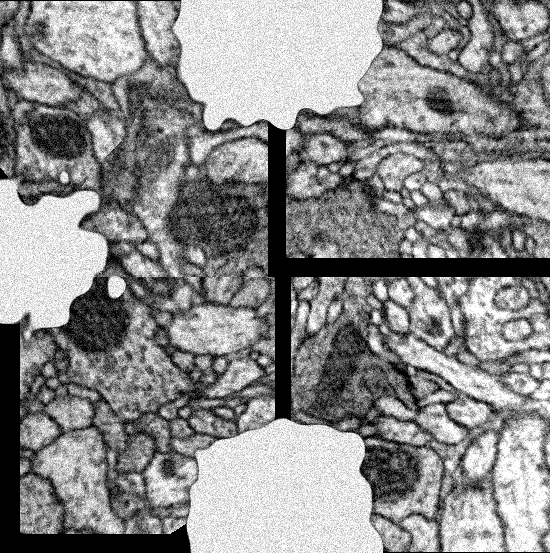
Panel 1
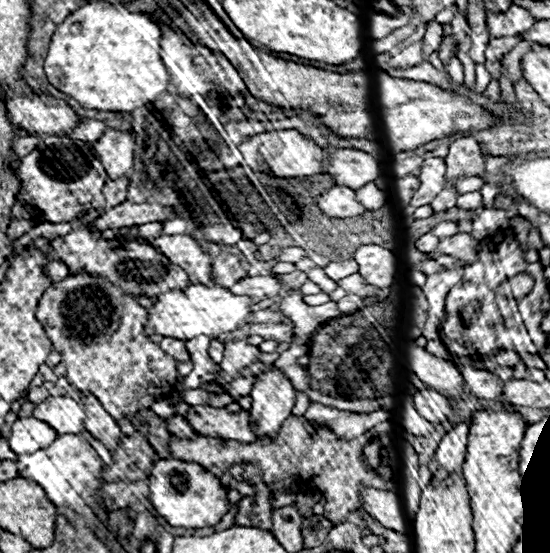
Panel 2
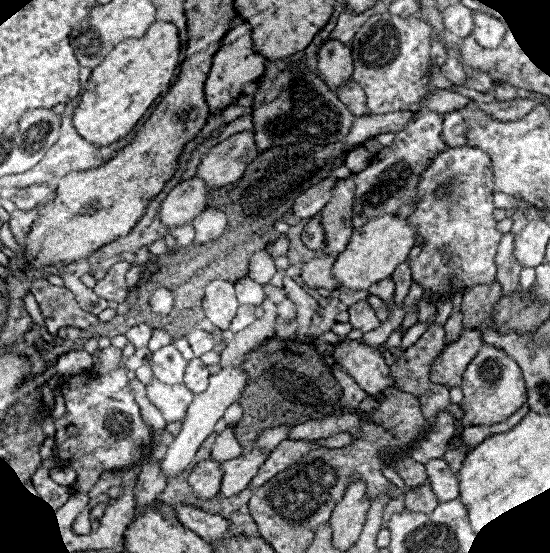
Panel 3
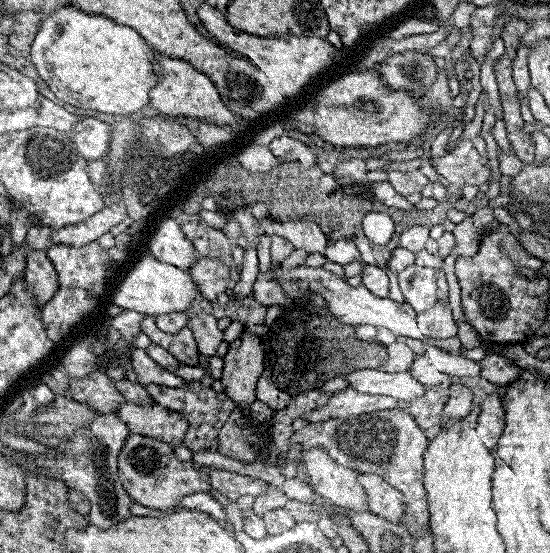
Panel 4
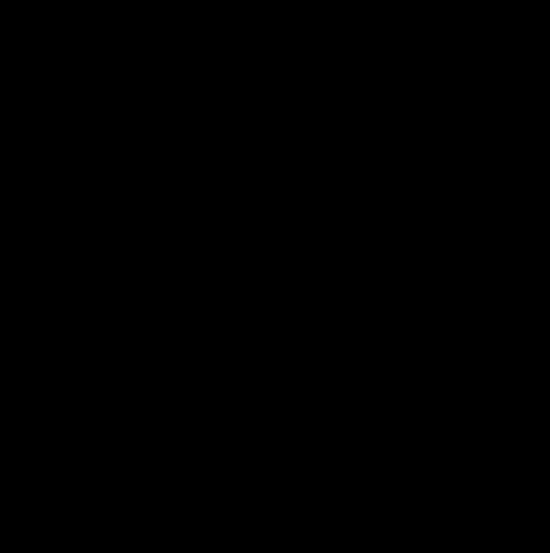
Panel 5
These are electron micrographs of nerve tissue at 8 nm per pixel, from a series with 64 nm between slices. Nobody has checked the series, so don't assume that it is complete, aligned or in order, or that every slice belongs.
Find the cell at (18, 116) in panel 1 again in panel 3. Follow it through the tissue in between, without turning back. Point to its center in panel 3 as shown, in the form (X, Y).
(403, 7)

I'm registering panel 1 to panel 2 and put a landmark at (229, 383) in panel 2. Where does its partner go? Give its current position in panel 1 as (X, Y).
(229, 393)

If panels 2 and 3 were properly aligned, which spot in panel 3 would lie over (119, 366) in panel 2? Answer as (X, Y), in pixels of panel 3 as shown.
(456, 251)

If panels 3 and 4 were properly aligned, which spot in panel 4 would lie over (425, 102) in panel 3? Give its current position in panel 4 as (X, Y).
(50, 231)

